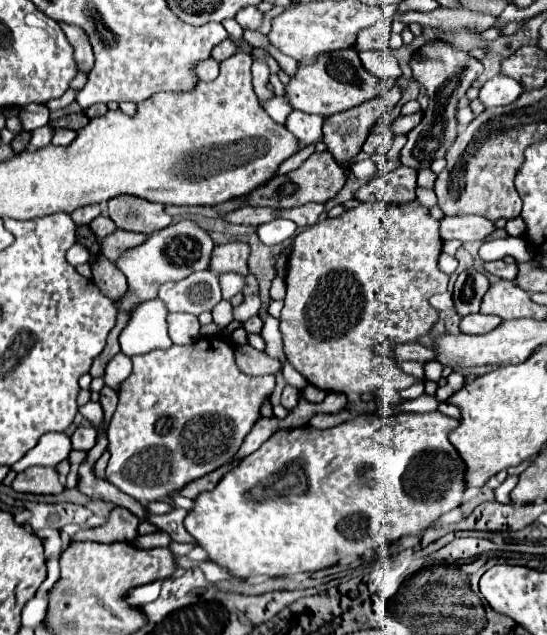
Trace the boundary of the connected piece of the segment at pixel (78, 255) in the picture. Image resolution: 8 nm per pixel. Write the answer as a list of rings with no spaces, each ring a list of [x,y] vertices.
[[[75,244],[67,250],[67,262],[71,266],[79,266],[79,264],[85,264],[89,262],[89,250],[83,246],[83,244]]]

